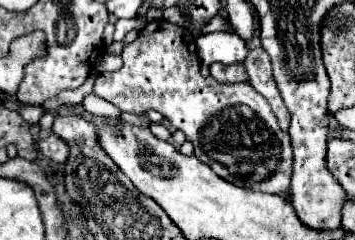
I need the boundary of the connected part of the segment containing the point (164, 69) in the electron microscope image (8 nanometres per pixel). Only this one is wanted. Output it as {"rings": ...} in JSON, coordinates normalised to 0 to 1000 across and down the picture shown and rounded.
{"rings":[[[414,92],[408,117],[392,133],[386,167],[358,183],[346,200],[346,275],[324,300],[290,300],[268,333],[262,383],[301,425],[324,433],[341,467],[369,475],[408,475],[420,458],[454,467],[487,533],[510,542],[527,583],[549,608],[549,650],[594,692],[594,708],[634,742],[639,758],[724,792],[724,800],[758,800],[758,808],[803,808],[820,767],[820,692],[825,692],[825,633],[814,558],[792,550],[780,533],[780,500],[741,400],[724,400],[713,383],[701,342],[685,350],[617,350],[594,317],[577,325],[561,300],[561,233],[549,208],[549,158],[544,158],[544,250],[538,250],[538,200],[532,200],[538,150],[515,117],[499,117],[470,92]]]}

